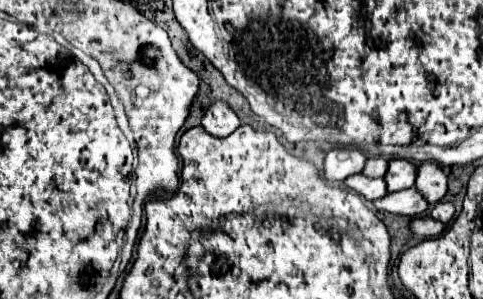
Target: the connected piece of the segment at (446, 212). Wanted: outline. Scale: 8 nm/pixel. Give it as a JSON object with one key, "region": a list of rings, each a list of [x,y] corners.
{"region":[[[438,202],[438,204],[430,210],[430,216],[432,216],[434,220],[442,222],[442,224],[448,224],[448,222],[454,218],[454,212],[456,212],[454,204],[450,204],[450,202]]]}

